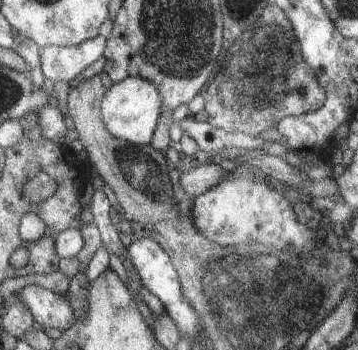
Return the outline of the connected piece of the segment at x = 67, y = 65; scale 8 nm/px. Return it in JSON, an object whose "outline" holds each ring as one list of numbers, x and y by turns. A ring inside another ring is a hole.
{"outline":[[97,34,76,46,46,45,40,49,40,62,44,77,53,82,71,81,104,55,106,39]]}

